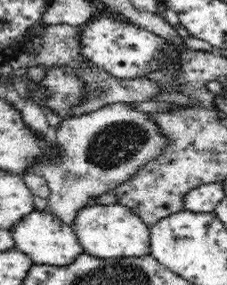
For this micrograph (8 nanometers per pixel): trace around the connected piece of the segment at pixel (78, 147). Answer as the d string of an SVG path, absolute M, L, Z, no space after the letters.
M125 103L108 104L58 124L55 139L57 146L63 150L63 157L51 166L38 164L34 173L45 178L50 189L44 213L65 222L67 226L75 223L81 209L95 204L91 197L117 189L171 145L159 123L151 123L145 113L139 113Z

